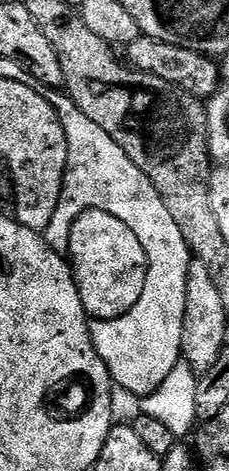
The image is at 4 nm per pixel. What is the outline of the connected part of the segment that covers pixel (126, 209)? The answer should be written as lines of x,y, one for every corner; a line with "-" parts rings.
38,85
37,91
40,96
44,97
45,102
61,114
63,131
68,143
68,163
66,164
66,178
62,184
62,194
60,203
56,207
56,215
52,215
52,223
44,230
46,244
52,251
65,254
70,248
69,235
72,231
73,224
76,223
77,217
84,215
89,209
96,211
106,211
110,215
123,220
136,233
140,243
143,244
144,251
147,253
147,282
144,286
144,293
140,301
122,318
112,319
111,321
94,321
90,327
90,338
94,341
96,351
100,359
110,372
110,380
119,390
127,389
130,393
135,393
138,399
147,397
164,379
168,379
168,371
176,367
176,363
182,356
182,332
184,331
184,315
186,314
186,288
188,287
188,271
192,254
184,235
180,235
180,227
176,227
176,219
172,219
168,207
164,207
164,199
160,191
120,151
116,139
104,131
104,127
96,127
80,107
62,89
53,89
47,85

